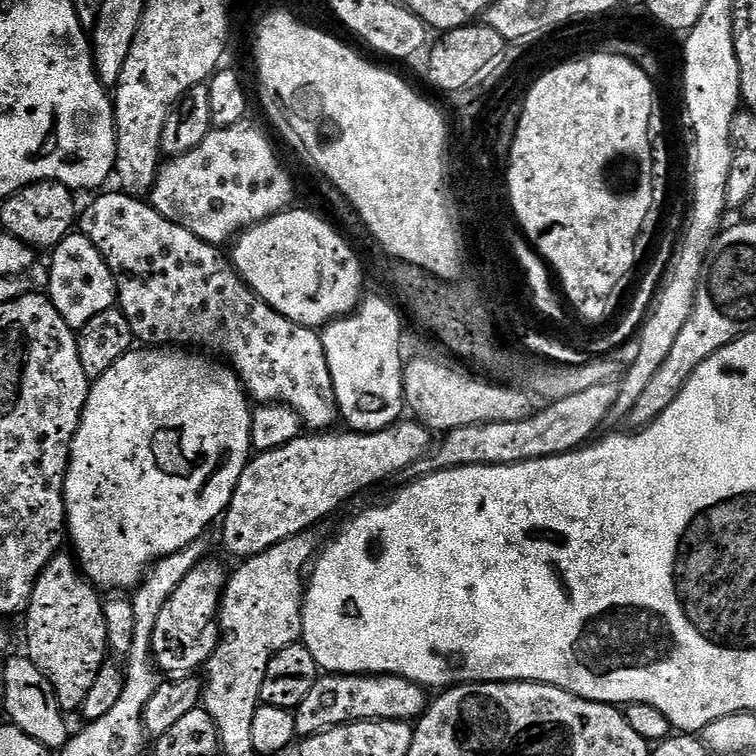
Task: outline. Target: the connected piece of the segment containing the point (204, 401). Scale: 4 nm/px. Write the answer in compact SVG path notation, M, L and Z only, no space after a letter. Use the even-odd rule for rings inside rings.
M140 346L135 350L127 352L122 358L118 358L118 362L114 362L114 366L110 366L110 370L106 370L106 374L95 377L91 381L88 390L88 401L86 406L82 410L82 418L80 419L80 425L78 430L74 434L74 442L72 443L72 449L70 450L70 458L68 459L68 473L64 479L64 514L66 517L66 536L70 541L72 540L71 551L74 553L75 559L80 565L80 571L88 577L89 581L97 589L105 590L104 588L116 588L112 590L122 590L118 588L129 588L129 590L135 589L137 585L143 581L144 577L148 575L149 568L152 565L157 564L162 558L166 558L170 554L174 554L178 550L182 550L186 546L193 544L195 540L201 539L205 535L204 531L211 526L212 523L219 521L223 517L224 512L230 506L230 498L234 494L234 490L238 486L238 478L242 478L242 470L248 465L250 457L253 455L254 449L252 446L252 439L250 438L250 422L252 421L253 405L250 403L250 397L247 392L244 391L244 384L237 378L235 372L227 363L217 362L215 359L209 358L207 355L195 356L195 351L192 350L177 350L172 346Z

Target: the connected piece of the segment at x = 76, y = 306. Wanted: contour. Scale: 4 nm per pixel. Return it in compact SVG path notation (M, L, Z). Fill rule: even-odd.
M78 230L73 231L62 243L51 249L50 256L52 265L48 268L46 295L73 330L86 326L94 314L102 314L102 310L110 310L117 303L116 280L90 238Z

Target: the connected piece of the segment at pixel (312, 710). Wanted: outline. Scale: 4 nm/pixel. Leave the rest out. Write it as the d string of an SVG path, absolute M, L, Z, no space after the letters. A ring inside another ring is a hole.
M324 674L314 682L314 690L302 698L294 711L297 737L313 736L327 728L363 720L419 721L428 711L429 689L401 676L337 676Z

